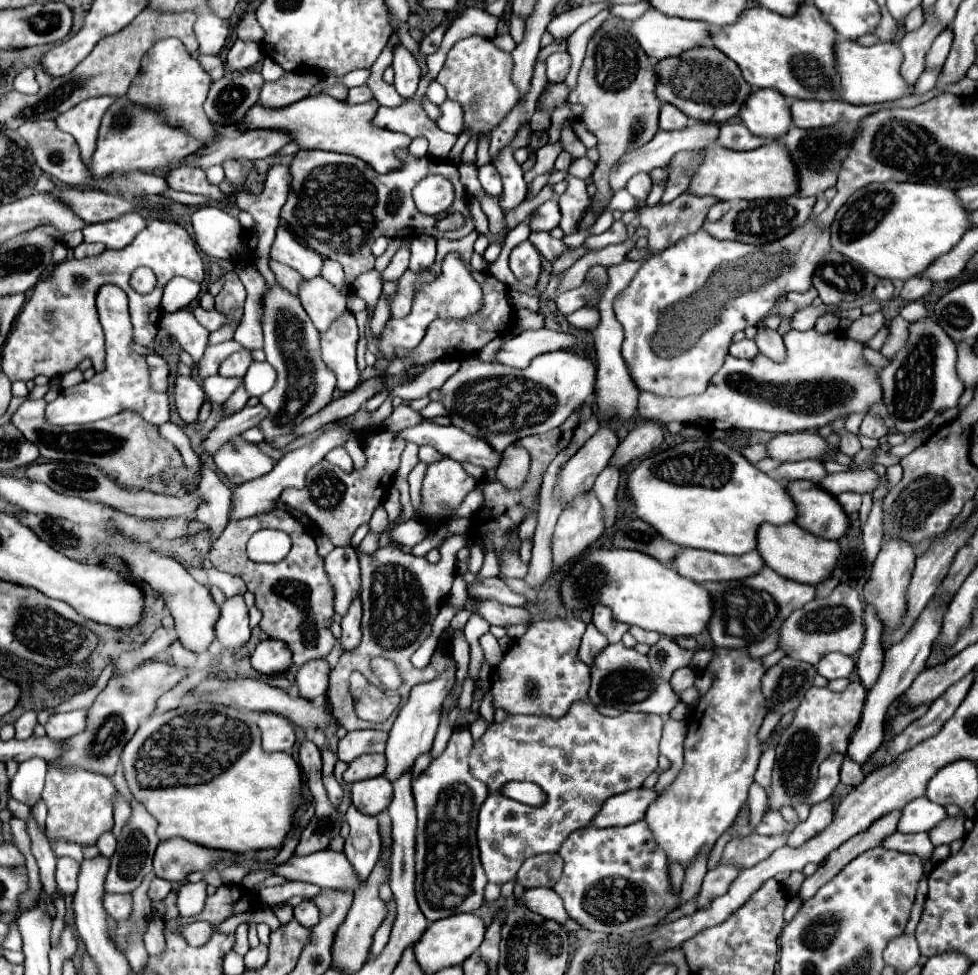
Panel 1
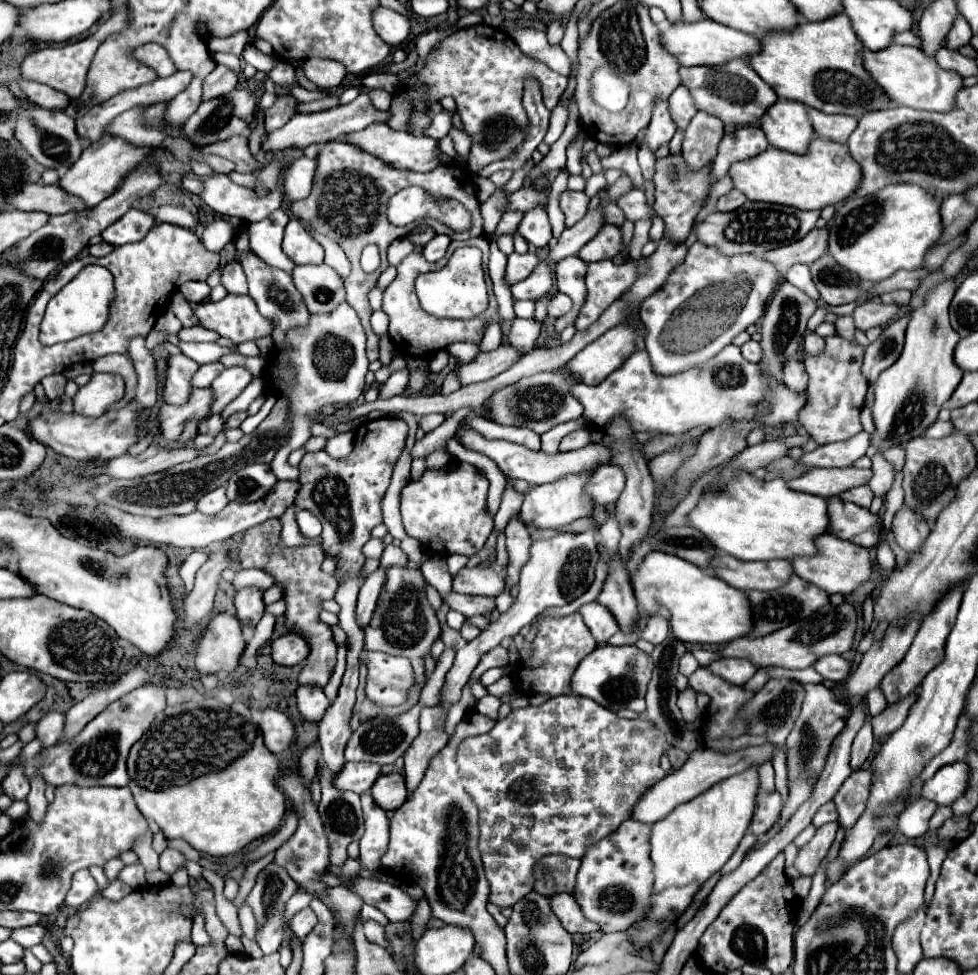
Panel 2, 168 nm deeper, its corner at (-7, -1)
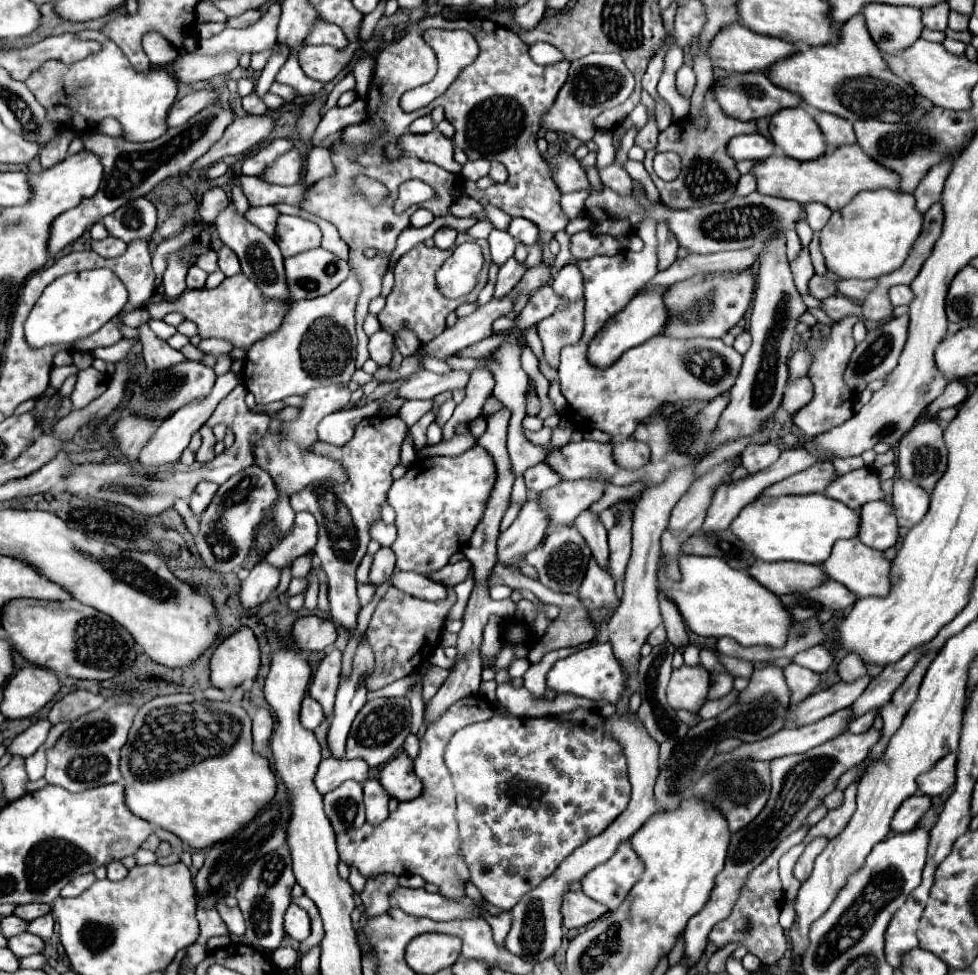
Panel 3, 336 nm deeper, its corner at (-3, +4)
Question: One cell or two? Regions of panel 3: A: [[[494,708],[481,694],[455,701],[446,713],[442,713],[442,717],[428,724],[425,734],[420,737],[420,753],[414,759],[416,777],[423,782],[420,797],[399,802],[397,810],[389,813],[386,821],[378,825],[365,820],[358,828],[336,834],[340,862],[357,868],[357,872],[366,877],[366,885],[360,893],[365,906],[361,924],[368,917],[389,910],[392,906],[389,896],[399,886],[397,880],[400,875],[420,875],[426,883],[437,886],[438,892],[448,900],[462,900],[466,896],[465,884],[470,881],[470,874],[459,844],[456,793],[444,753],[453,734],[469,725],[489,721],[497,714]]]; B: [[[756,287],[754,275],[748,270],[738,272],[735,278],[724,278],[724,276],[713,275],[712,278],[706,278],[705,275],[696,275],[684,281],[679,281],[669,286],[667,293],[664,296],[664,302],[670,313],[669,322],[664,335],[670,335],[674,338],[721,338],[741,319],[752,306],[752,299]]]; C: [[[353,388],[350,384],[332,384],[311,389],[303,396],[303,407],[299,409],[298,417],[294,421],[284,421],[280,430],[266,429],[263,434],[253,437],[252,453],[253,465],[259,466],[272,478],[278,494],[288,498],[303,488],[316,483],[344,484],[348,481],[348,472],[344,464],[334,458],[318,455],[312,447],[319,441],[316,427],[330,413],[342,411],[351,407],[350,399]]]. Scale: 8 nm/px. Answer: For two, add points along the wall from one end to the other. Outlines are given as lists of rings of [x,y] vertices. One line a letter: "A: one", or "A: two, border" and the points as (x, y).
A: two, border (398, 876), (393, 872), (384, 872), (369, 875), (366, 878)
B: one
C: one

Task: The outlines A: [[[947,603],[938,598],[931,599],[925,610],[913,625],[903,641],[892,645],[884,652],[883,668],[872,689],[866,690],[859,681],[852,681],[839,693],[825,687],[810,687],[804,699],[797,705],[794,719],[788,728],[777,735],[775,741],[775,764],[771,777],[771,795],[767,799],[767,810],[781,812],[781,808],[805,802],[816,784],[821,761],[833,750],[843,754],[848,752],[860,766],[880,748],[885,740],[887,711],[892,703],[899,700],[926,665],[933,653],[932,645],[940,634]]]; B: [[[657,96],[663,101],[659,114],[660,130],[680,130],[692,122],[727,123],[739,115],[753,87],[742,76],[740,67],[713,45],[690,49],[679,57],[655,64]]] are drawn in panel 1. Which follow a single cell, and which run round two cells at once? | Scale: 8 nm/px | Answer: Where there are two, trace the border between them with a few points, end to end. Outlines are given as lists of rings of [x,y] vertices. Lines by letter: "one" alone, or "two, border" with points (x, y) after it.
A: two, border (867, 690), (859, 721), (850, 735), (847, 744), (847, 751)
B: two, border (663, 102), (667, 101), (674, 104), (692, 121)

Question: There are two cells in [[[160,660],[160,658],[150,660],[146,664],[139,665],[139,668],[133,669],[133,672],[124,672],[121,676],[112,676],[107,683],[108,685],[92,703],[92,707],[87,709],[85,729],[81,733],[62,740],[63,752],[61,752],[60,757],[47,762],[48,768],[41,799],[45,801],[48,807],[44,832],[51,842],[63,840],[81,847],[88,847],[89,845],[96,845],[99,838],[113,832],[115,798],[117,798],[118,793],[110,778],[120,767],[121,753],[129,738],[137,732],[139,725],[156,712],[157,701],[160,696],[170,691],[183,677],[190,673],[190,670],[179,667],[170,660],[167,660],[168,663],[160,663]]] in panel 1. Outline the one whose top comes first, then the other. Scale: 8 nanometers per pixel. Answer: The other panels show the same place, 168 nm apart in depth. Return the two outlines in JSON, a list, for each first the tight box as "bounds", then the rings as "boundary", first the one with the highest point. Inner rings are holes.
[{"bounds":[47,660,190,778],"boundary":[[[150,660],[133,669],[133,672],[112,676],[108,685],[92,703],[92,707],[87,709],[85,729],[62,740],[63,752],[60,757],[47,762],[47,766],[57,766],[67,772],[83,769],[111,778],[120,767],[121,753],[126,743],[133,737],[133,733],[137,732],[139,725],[156,712],[160,696],[170,691],[190,673],[190,670],[179,667],[170,660],[167,660],[168,663],[160,663],[160,660]]]},{"bounds":[41,766,116,847],"boundary":[[[49,766],[41,795],[48,807],[45,835],[51,842],[63,840],[81,847],[96,845],[99,838],[113,832],[116,790],[110,778],[97,773],[83,769],[67,772],[57,766]]]}]

